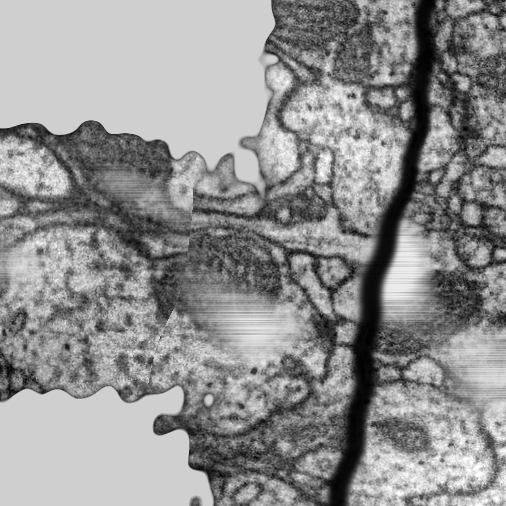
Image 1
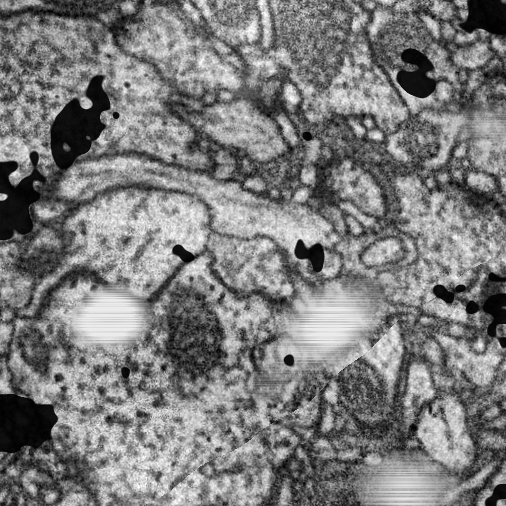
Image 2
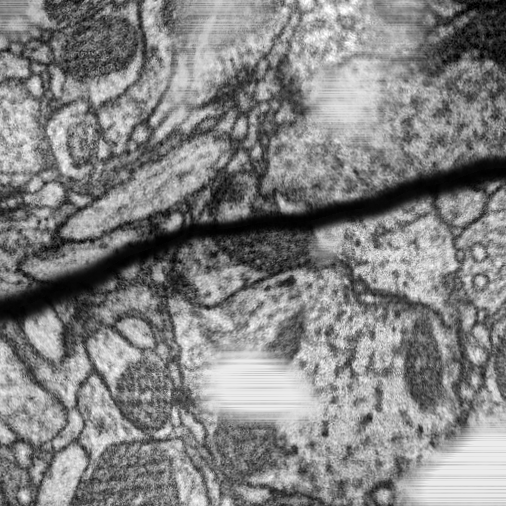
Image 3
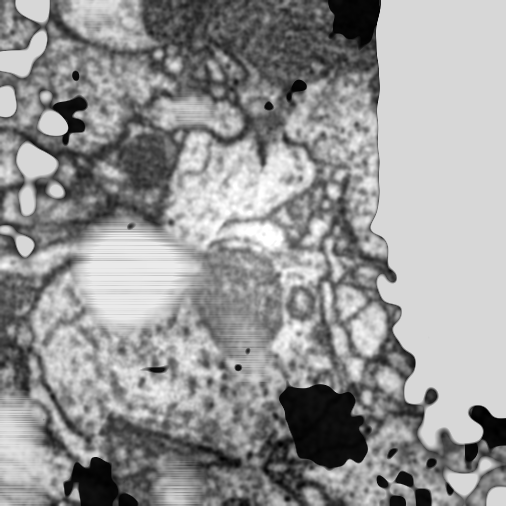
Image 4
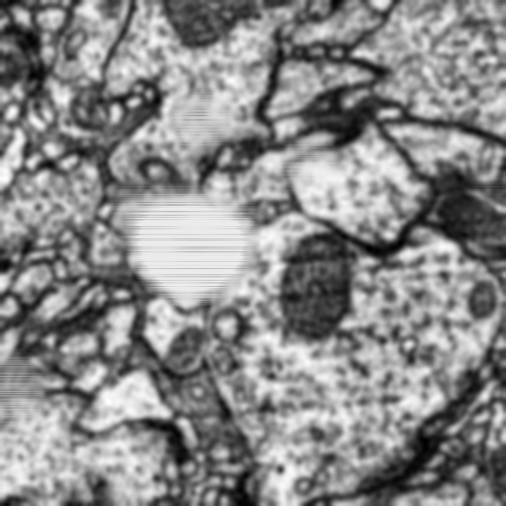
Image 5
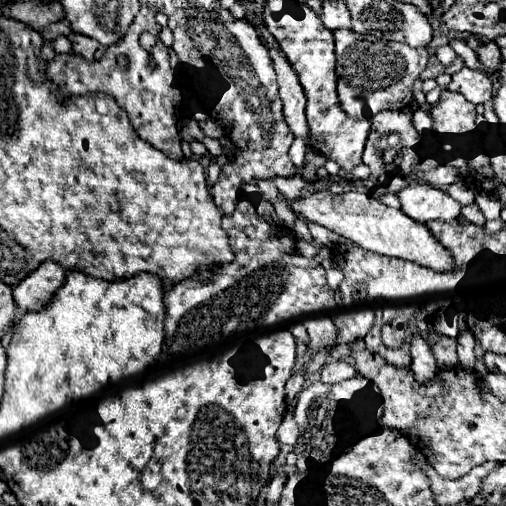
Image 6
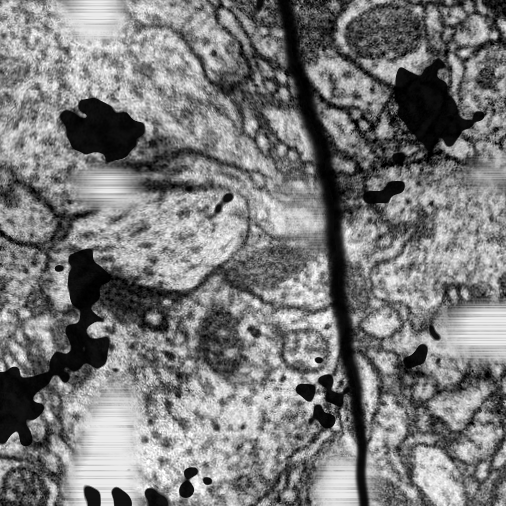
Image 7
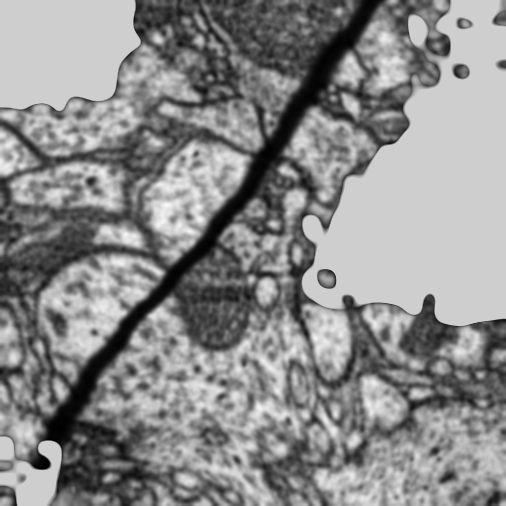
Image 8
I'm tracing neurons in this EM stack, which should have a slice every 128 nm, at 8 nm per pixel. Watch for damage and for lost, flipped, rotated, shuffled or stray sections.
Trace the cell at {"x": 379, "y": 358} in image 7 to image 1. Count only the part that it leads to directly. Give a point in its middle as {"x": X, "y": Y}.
{"x": 425, "y": 371}

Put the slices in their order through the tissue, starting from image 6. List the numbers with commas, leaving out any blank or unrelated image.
6, 3, 7, 2, 5, 8, 4, 1

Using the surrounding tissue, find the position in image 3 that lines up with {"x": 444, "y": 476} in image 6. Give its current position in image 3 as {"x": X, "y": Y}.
{"x": 52, "y": 436}

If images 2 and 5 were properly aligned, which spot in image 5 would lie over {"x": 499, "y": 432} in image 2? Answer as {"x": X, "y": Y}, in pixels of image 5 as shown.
{"x": 36, "y": 412}

